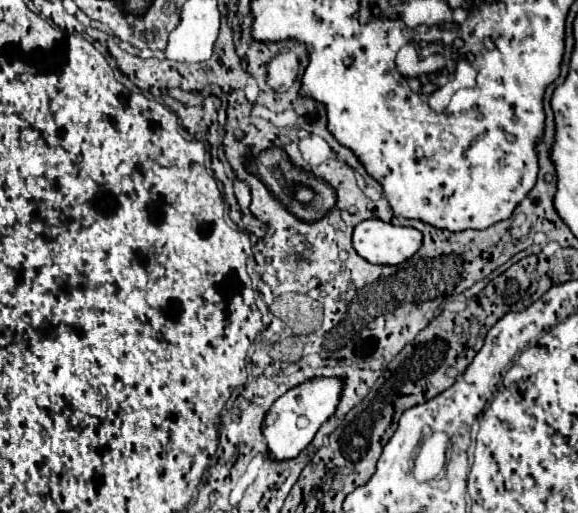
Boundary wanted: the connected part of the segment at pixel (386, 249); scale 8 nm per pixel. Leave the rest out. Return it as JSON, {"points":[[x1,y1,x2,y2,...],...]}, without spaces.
{"points":[[379,218,363,220,353,230,353,248,371,264,401,264,421,248,421,232,393,226]]}

